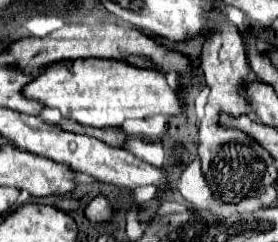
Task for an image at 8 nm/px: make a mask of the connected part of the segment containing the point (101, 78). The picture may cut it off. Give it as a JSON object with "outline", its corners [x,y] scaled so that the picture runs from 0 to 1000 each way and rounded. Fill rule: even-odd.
{"outline":[[[205,252],[176,260],[147,285],[147,302],[112,326],[83,376],[97,409],[140,417],[162,442],[205,442],[234,492],[277,500],[284,517],[327,517],[327,525],[435,525],[450,492],[522,492],[536,475],[637,475],[651,409],[637,384],[608,360],[586,302],[550,285],[500,285],[478,269],[457,269],[442,252]]]}

